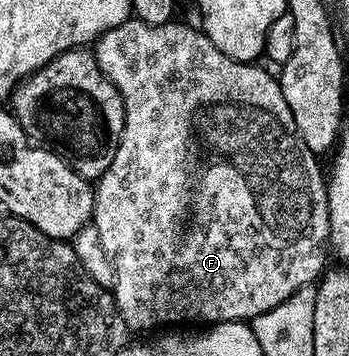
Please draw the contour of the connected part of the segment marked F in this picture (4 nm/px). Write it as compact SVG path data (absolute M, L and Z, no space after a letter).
M132 16L127 22L118 24L118 28L106 31L94 46L102 72L118 88L124 101L124 127L118 152L110 168L95 183L96 204L92 209L90 222L96 226L100 239L106 240L114 228L112 215L128 216L128 224L112 234L114 239L120 241L108 244L106 249L116 277L116 307L132 332L152 330L166 322L182 322L188 319L198 320L200 322L197 323L200 324L251 320L273 310L290 295L311 287L326 269L324 246L326 250L326 243L330 238L326 174L325 171L320 171L320 166L316 163L319 162L317 155L312 154L310 148L306 148L306 144L302 144L302 140L296 135L294 116L290 112L290 104L286 104L286 96L282 96L279 81L273 75L271 78L260 64L239 62L214 48L203 29L195 25L179 26L178 22L173 20L165 26L151 26Z

